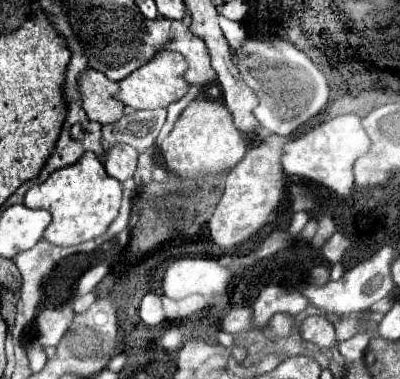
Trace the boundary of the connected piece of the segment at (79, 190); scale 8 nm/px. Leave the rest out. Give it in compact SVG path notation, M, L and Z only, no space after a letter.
M87 153L73 167L59 169L51 173L45 183L33 185L25 195L25 205L29 209L47 209L51 213L51 225L43 233L49 243L61 247L79 245L101 237L111 221L115 221L121 207L121 183L107 175L95 153Z

